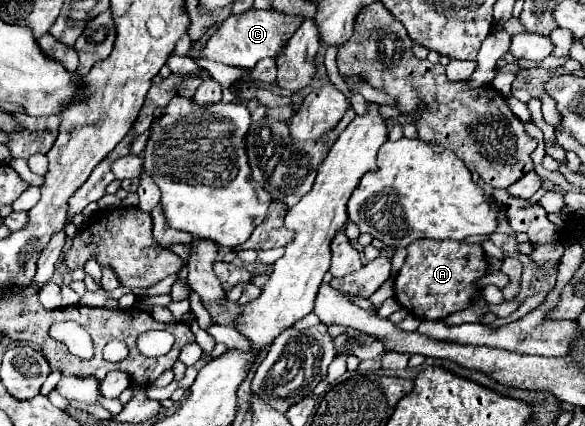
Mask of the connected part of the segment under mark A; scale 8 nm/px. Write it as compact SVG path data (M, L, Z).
M418 239L408 247L408 257L398 271L394 279L394 297L396 301L408 309L408 313L416 315L418 319L430 319L430 321L442 321L454 311L462 311L470 305L472 297L476 295L478 287L476 281L480 281L488 273L488 261L484 257L482 245L470 245L470 243L456 243L456 241L432 241L432 239Z

